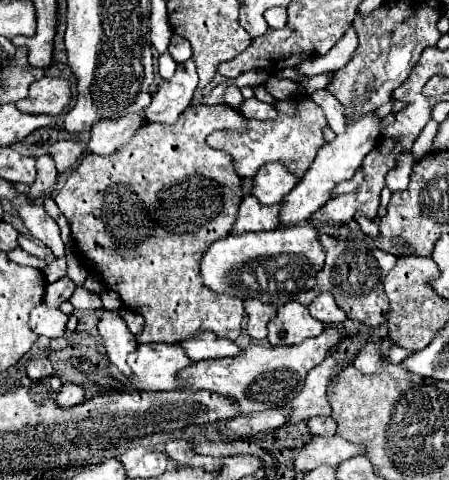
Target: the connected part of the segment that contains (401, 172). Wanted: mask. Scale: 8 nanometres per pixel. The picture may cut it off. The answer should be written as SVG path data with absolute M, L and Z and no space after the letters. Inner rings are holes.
M412 154L404 156L404 160L400 160L400 168L396 168L396 172L388 172L386 176L386 186L390 188L390 192L404 192L408 188L408 176L412 172L414 166L414 158Z

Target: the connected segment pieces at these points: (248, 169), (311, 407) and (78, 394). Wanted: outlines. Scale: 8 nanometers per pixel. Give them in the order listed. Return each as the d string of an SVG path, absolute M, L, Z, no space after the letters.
M302 96L296 100L296 114L284 114L278 112L278 118L274 120L248 120L248 132L244 134L228 134L228 132L214 132L208 136L208 146L216 150L226 150L234 158L236 174L242 178L252 178L260 166L268 162L282 160L288 166L292 166L292 172L298 172L298 178L304 176L304 172L312 166L318 148L324 144L324 130L328 128L326 116L320 106L310 96Z
M328 356L322 364L312 368L306 376L306 384L302 392L290 402L292 406L292 424L300 420L308 420L312 416L330 416L330 402L328 402L328 382L332 380L332 370L336 370L338 362Z
M64 384L60 394L58 394L58 406L60 408L70 408L76 404L82 404L84 398L84 388L76 386L76 384Z

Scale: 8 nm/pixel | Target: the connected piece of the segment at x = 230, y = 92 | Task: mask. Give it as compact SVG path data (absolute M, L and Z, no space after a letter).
M230 84L228 88L226 88L226 92L224 92L224 104L226 106L232 106L232 108L238 108L240 104L242 104L242 94L240 94L240 88L238 86L234 86L234 84Z

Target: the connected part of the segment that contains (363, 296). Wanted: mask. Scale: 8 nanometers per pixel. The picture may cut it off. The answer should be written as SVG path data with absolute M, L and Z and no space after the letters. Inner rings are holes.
M318 234L326 248L326 264L324 268L314 276L314 288L308 288L306 292L298 292L296 300L302 304L310 304L314 296L320 292L332 292L336 296L336 302L340 308L348 314L348 318L354 318L358 322L364 322L368 326L380 326L386 320L388 312L388 298L382 288L384 276L390 272L390 268L396 264L396 256L382 252L372 242L366 244L334 244L334 236Z

